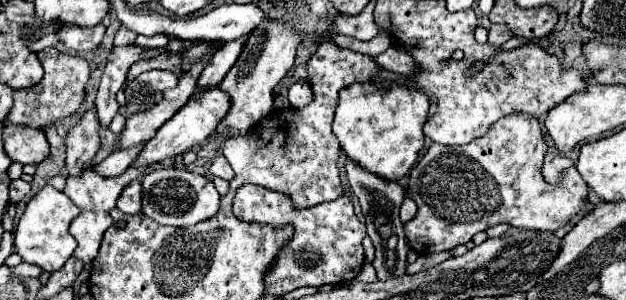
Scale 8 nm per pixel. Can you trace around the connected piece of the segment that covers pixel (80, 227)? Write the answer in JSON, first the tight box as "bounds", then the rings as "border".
{"bounds":[63,167,149,265],"border":[[[91,167],[83,169],[83,173],[79,177],[67,177],[67,185],[63,189],[63,193],[81,209],[81,215],[71,223],[71,235],[77,239],[79,247],[75,249],[75,257],[85,261],[85,265],[89,265],[97,251],[99,251],[99,245],[101,245],[101,239],[103,239],[103,233],[113,225],[113,219],[109,215],[109,211],[115,207],[115,201],[119,199],[121,191],[133,181],[137,179],[139,175],[145,175],[149,171],[149,167],[127,167],[123,175],[117,175],[117,177],[103,177],[99,175],[97,171],[93,171]]]}

